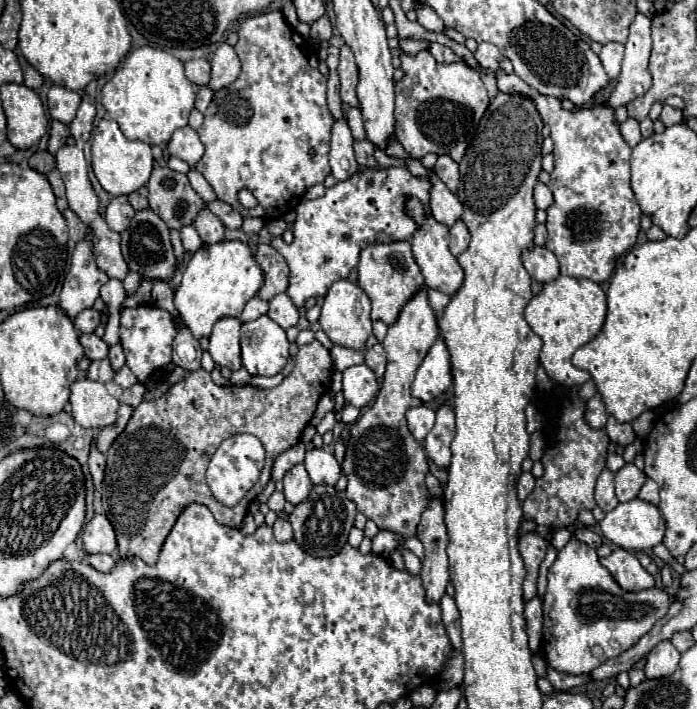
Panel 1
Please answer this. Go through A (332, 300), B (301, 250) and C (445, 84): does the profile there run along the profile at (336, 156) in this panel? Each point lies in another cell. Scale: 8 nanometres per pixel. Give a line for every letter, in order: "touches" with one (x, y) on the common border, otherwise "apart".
A: apart
B: touches (350, 177)
C: apart

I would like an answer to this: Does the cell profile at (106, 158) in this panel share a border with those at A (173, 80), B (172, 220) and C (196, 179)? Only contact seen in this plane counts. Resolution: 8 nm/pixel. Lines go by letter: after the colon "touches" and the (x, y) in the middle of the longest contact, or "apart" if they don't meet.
A: touches (122, 131)
B: touches (149, 176)
C: apart

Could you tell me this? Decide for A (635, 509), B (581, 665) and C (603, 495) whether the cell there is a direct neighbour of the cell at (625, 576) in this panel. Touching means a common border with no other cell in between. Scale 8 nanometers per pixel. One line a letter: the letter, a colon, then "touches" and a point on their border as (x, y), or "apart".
A: touches (624, 548)
B: touches (618, 583)
C: apart

